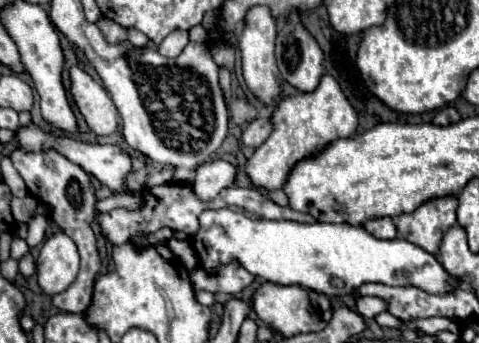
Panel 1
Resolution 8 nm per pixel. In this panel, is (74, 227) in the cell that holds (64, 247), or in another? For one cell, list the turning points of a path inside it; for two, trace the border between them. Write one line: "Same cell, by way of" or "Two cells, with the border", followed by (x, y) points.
Two cells, with the border (51, 297), (54, 294), (63, 292), (74, 282), (81, 262), (76, 243), (64, 231), (61, 231)

